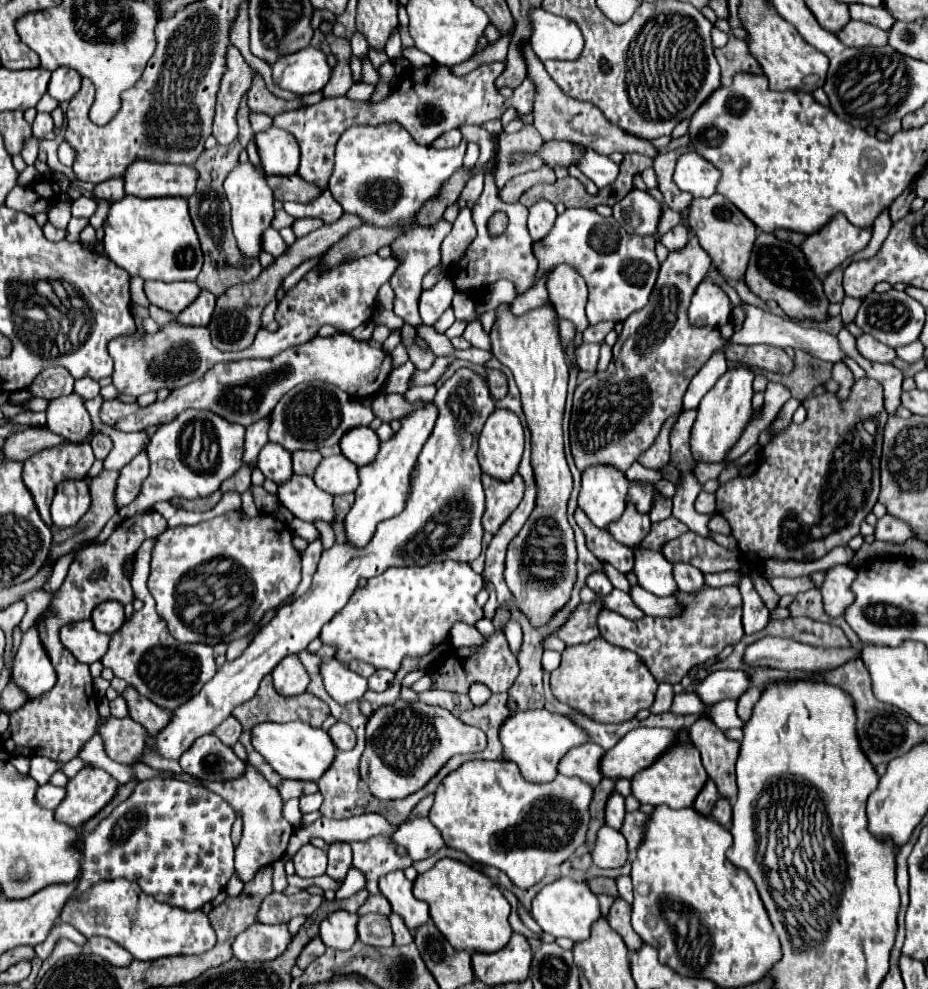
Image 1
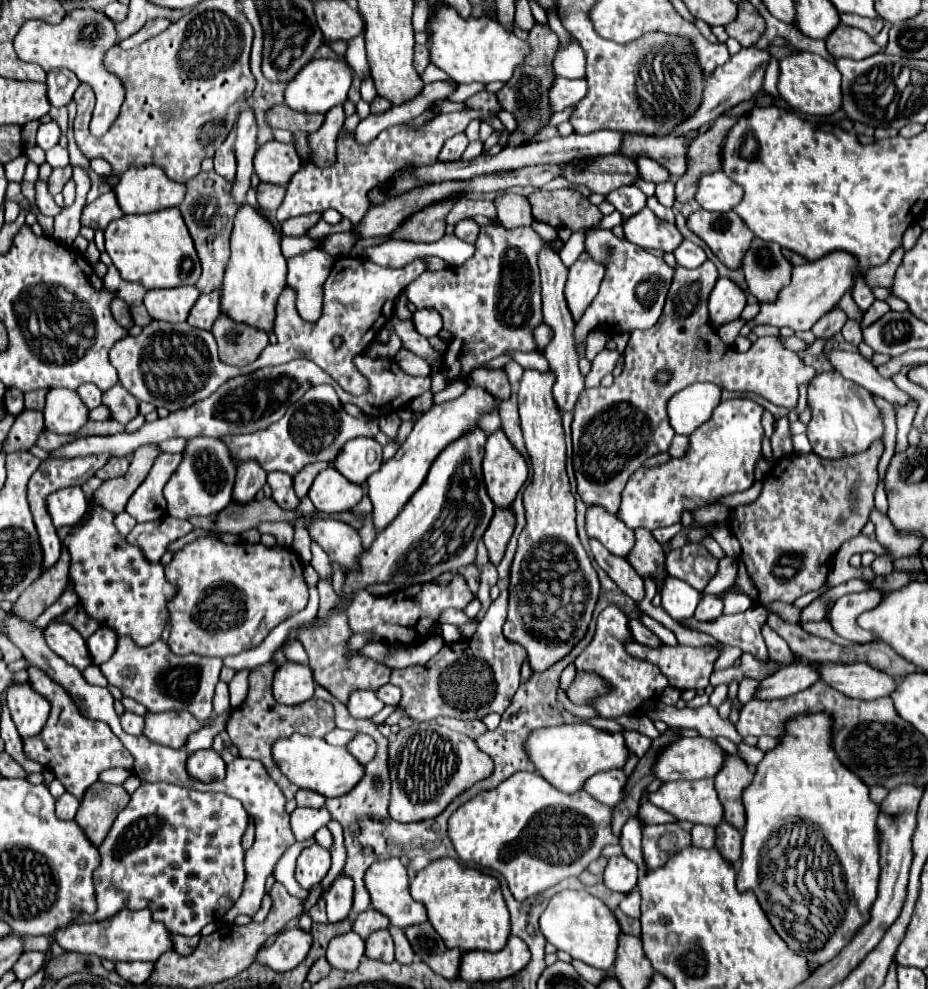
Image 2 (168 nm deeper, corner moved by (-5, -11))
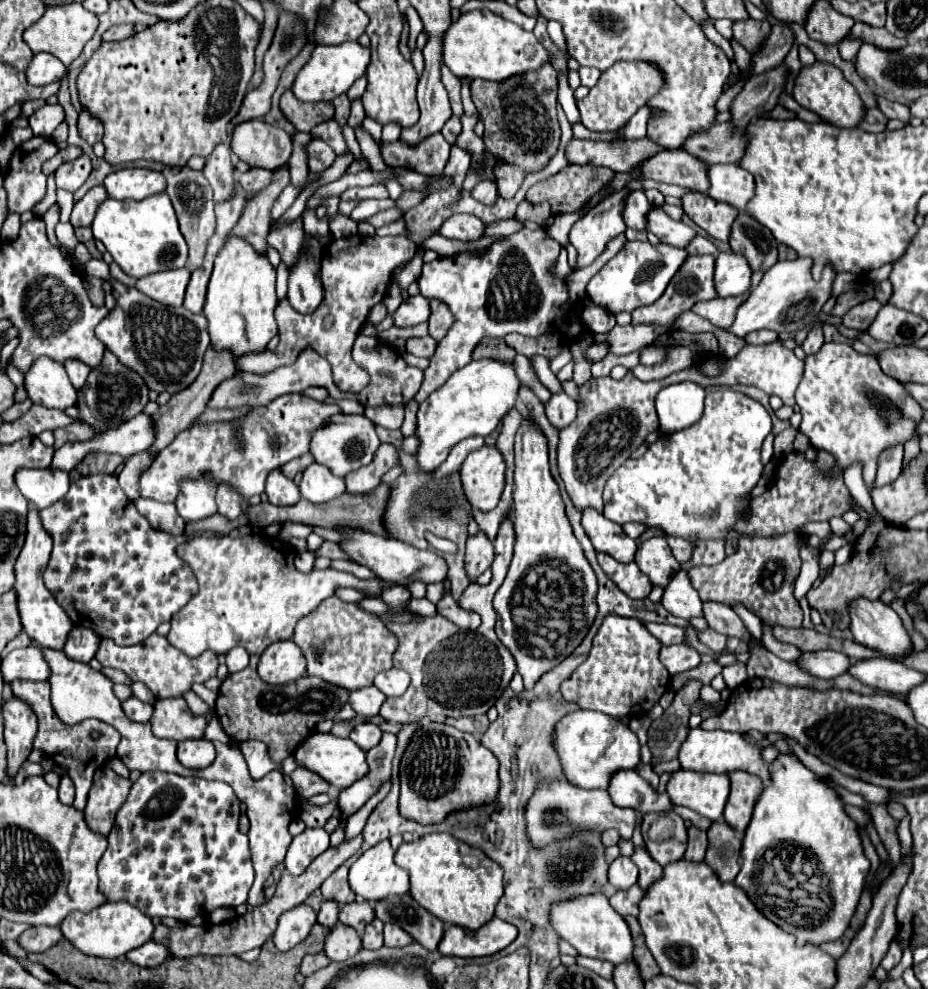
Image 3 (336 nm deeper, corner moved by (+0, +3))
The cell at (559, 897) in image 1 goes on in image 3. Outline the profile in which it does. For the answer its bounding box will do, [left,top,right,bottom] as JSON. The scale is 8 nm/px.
[550,893,632,963]

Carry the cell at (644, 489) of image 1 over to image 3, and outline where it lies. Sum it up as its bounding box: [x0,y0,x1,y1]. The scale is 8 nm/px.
[604,389,770,541]

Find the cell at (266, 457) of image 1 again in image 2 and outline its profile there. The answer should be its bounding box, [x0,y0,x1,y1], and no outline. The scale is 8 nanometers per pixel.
[267,471,299,509]

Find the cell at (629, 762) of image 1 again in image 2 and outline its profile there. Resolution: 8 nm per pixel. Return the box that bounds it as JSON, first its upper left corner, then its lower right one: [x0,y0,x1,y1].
[655,737,727,781]

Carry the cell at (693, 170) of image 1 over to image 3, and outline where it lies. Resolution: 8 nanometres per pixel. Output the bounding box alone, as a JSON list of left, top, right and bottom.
[708,165,754,209]

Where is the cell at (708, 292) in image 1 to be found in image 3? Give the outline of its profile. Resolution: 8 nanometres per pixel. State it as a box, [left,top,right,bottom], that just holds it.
[714,253,752,297]

